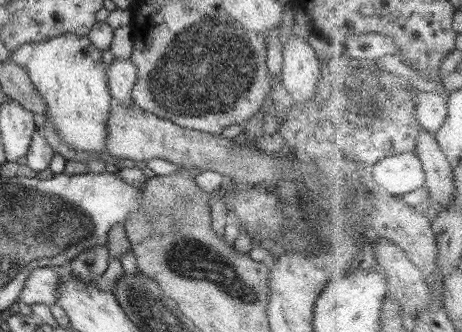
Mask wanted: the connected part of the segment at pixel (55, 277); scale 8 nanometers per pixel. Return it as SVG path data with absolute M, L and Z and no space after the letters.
M35 268L27 278L25 288L21 289L18 300L30 306L37 303L45 303L50 306L56 302L59 286L61 286L60 269Z

